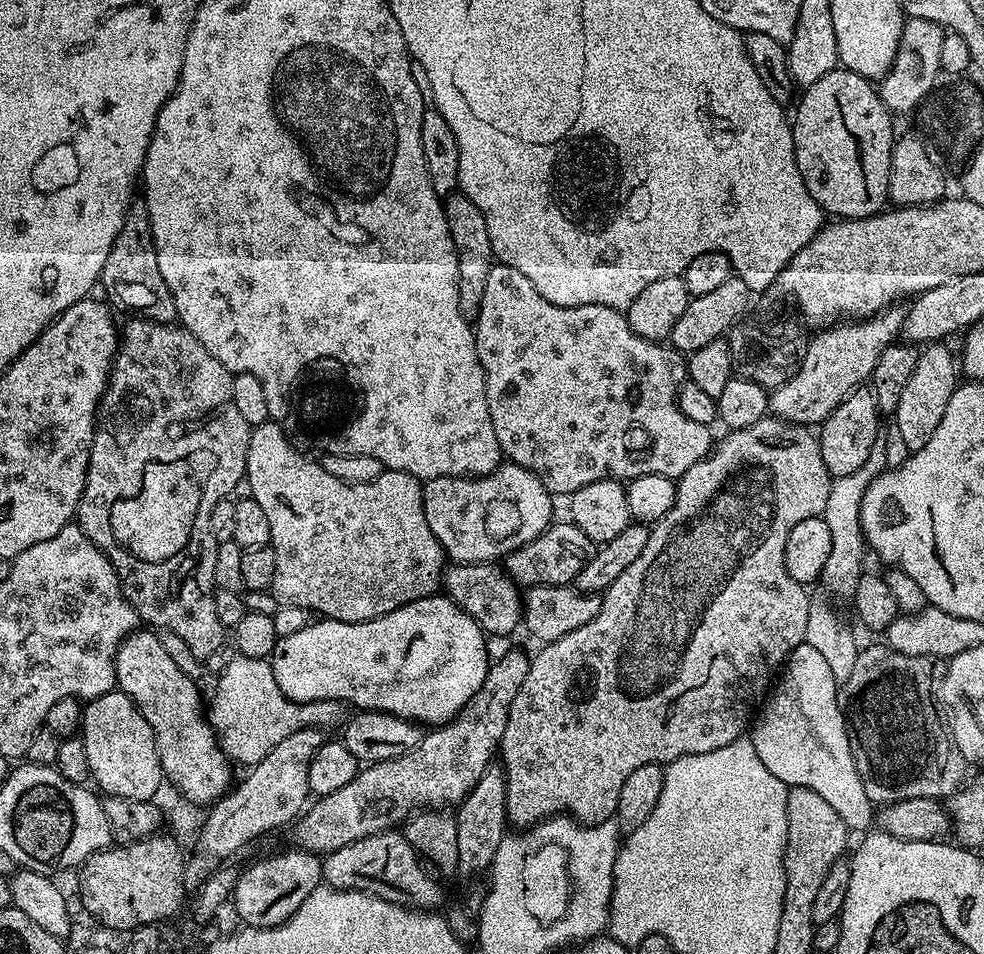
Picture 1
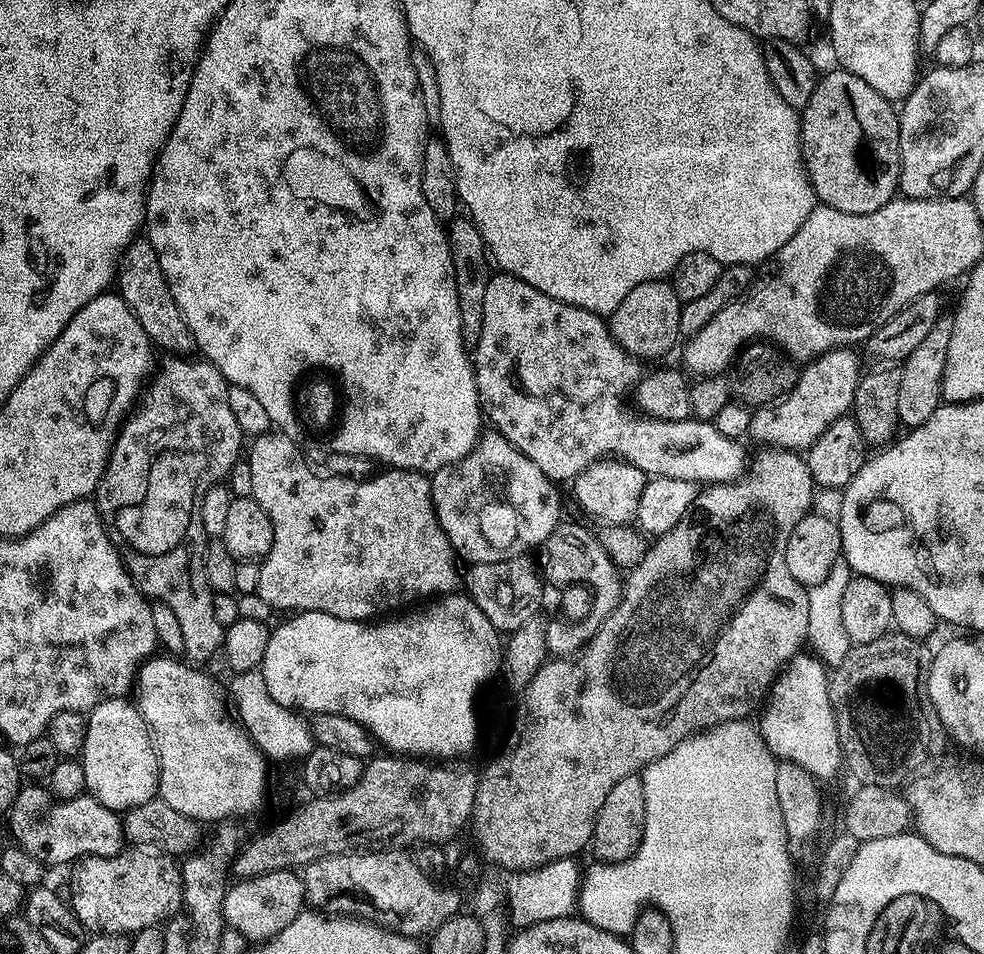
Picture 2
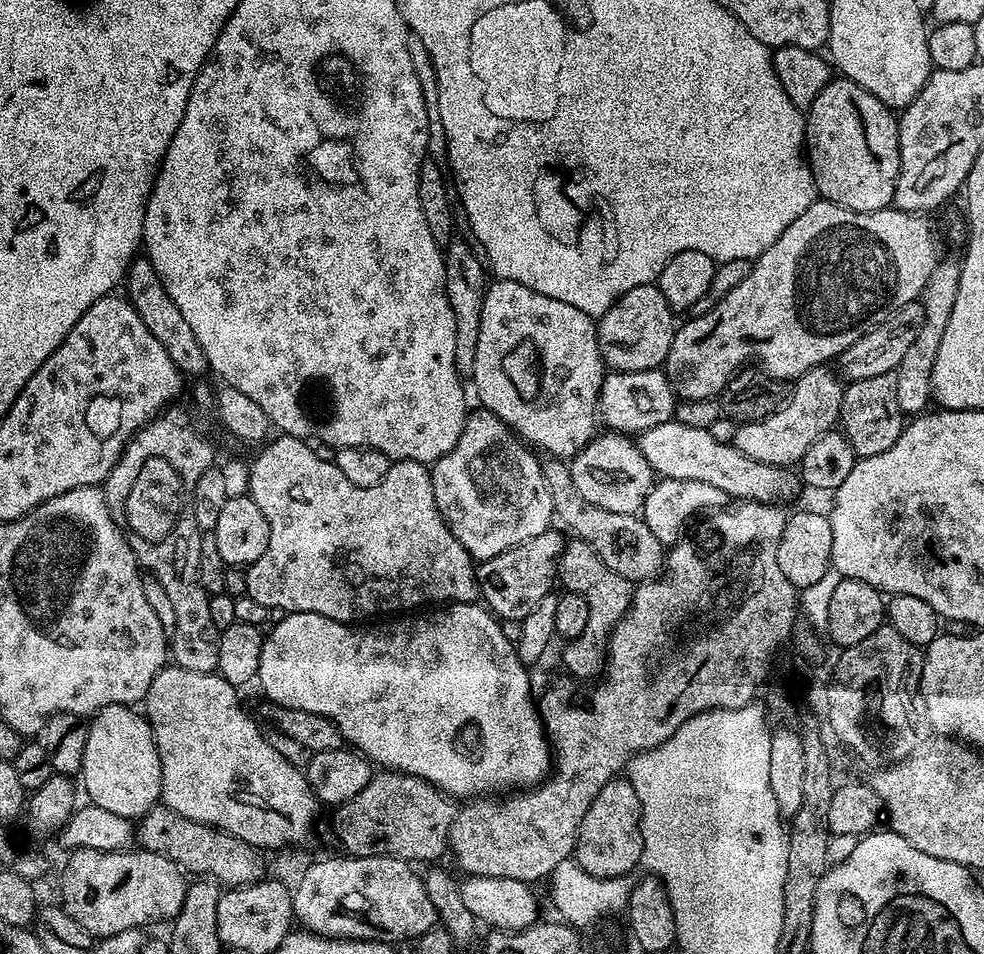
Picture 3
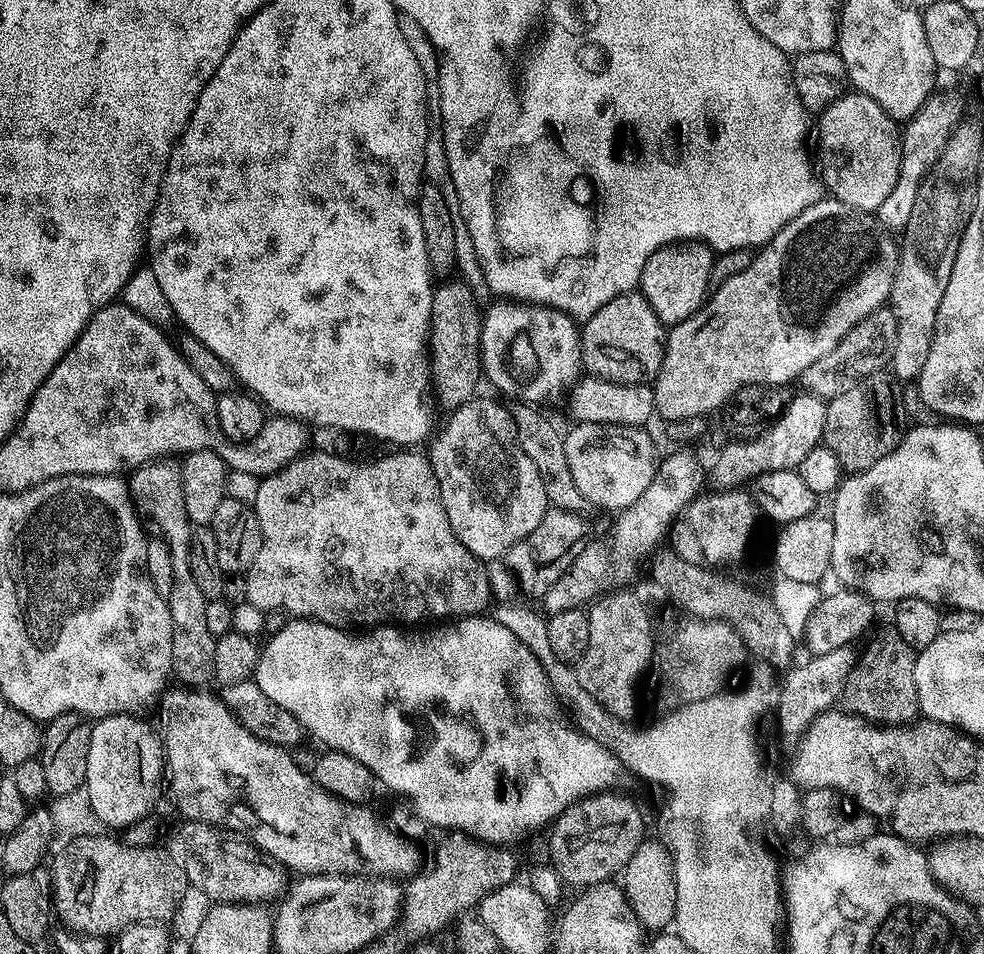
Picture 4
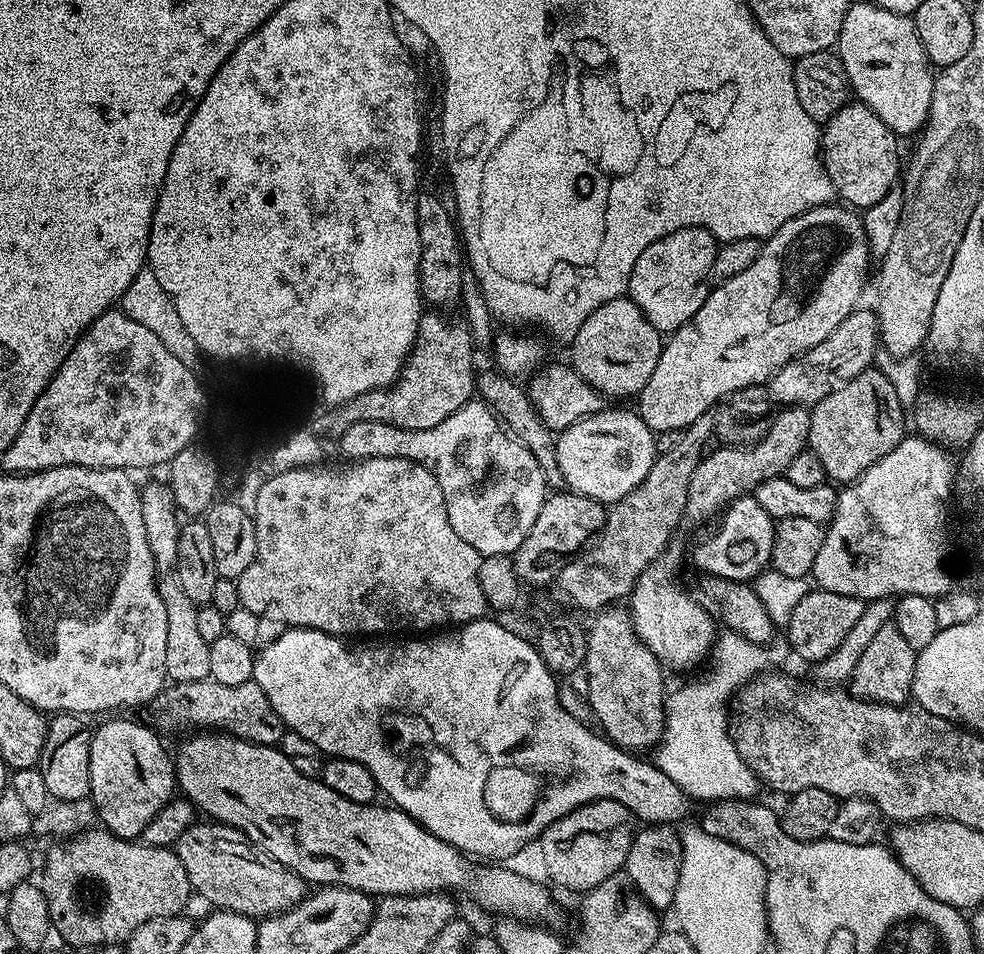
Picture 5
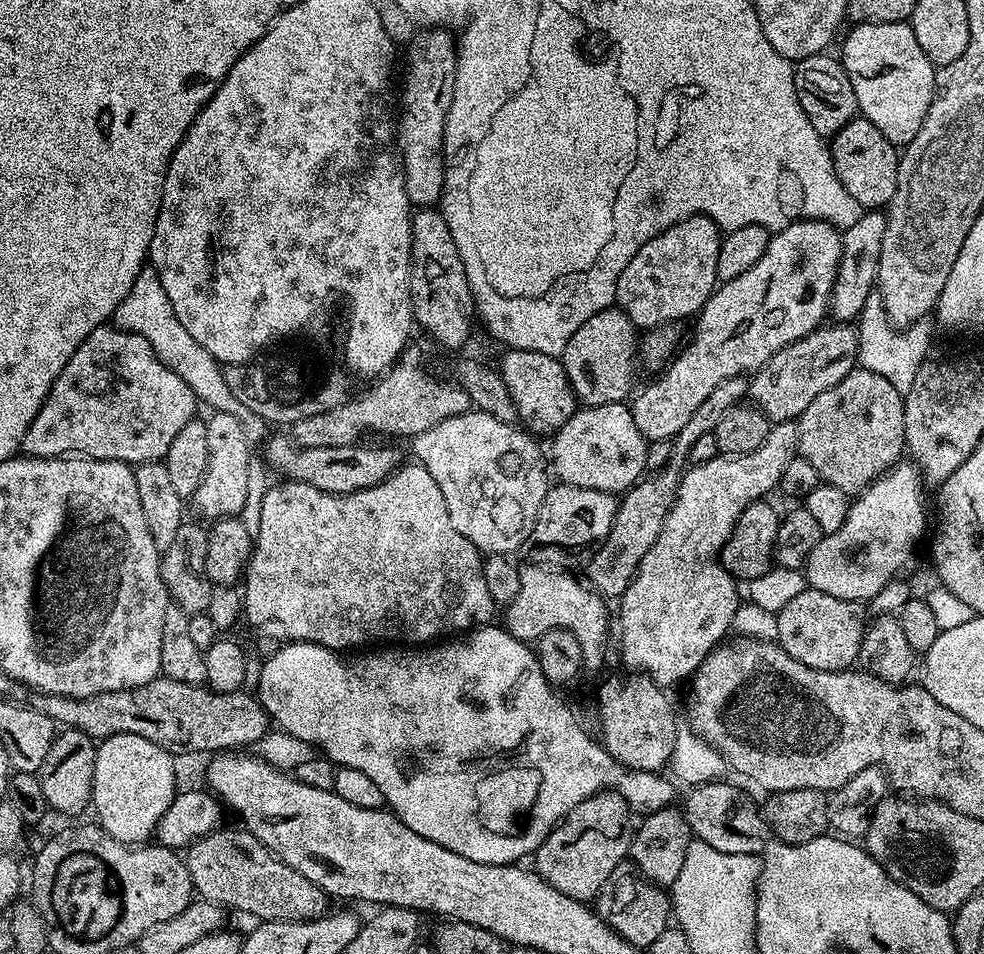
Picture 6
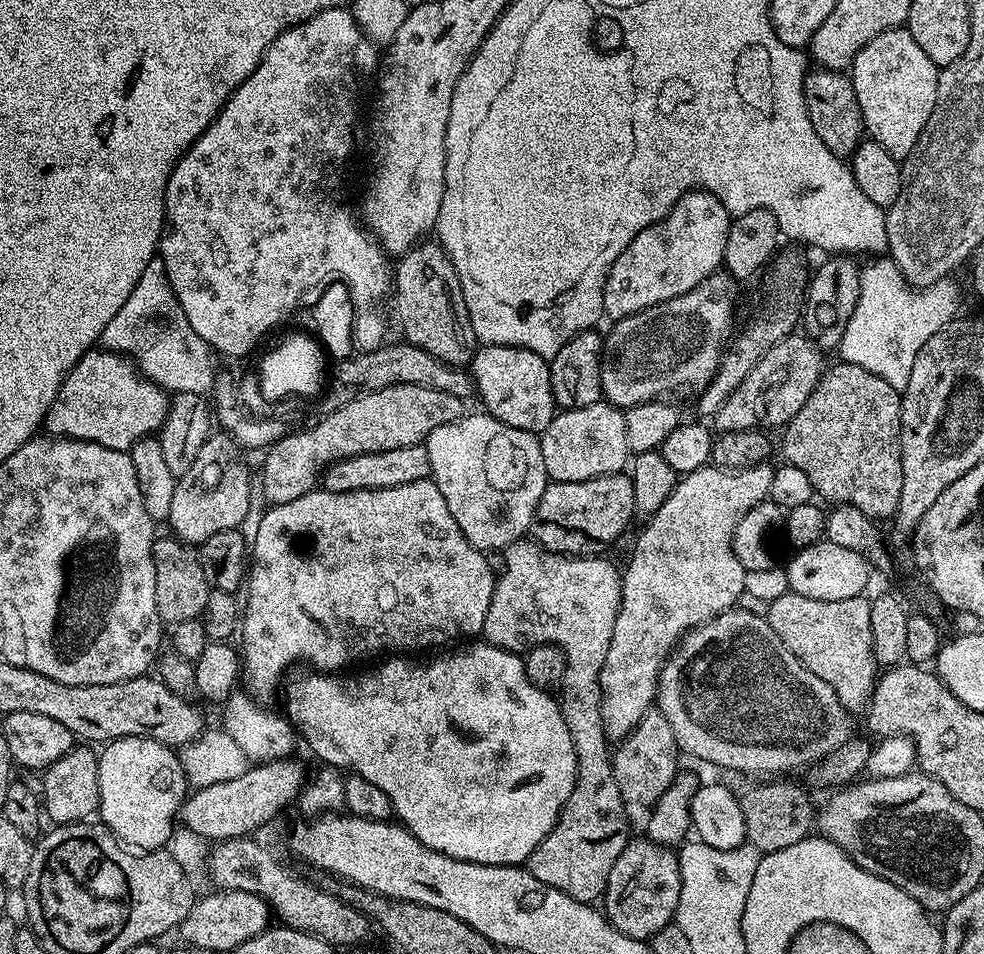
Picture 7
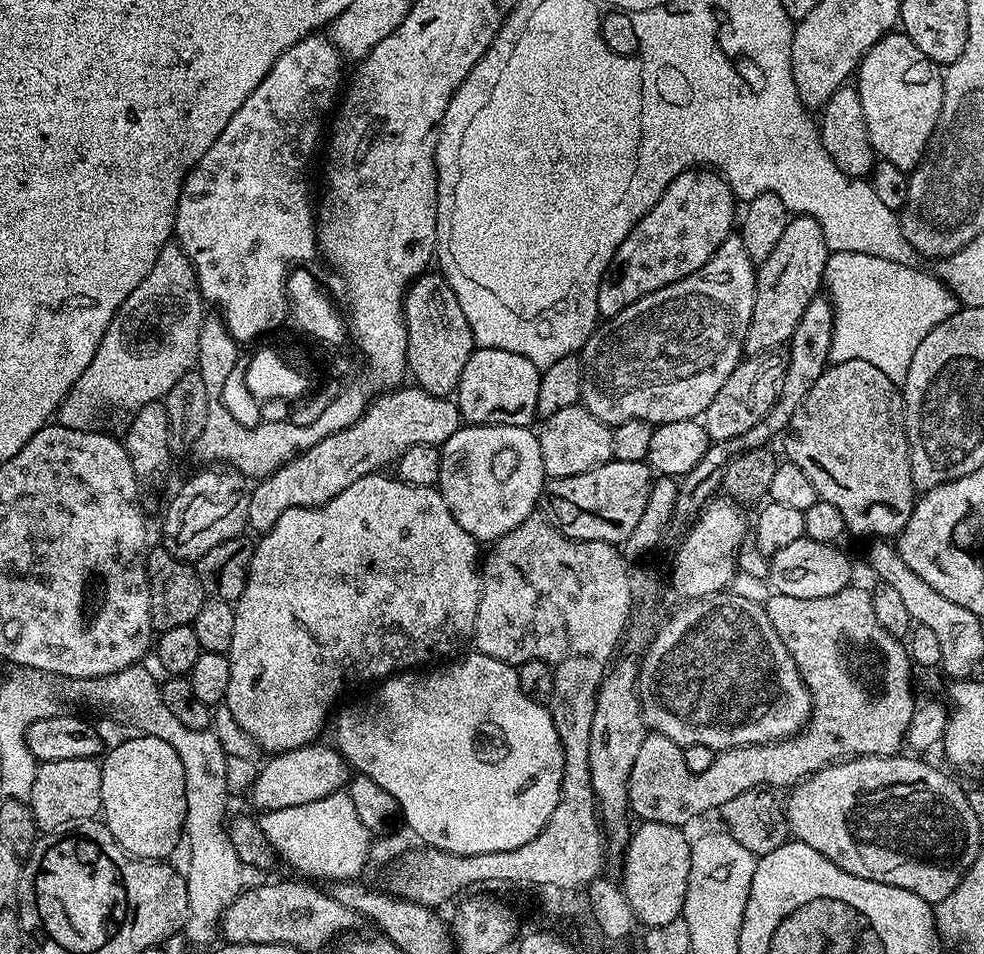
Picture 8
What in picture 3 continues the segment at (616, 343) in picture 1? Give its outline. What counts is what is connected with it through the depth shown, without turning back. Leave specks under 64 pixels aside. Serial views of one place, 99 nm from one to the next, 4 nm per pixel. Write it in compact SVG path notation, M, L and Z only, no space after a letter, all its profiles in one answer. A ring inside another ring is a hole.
M493 279L485 287L484 301L480 307L478 350L474 354L474 366L470 379L472 379L473 386L476 387L476 396L480 399L479 407L490 410L498 418L502 418L504 425L513 429L525 445L531 446L533 449L541 448L549 457L571 458L579 454L598 432L598 397L605 375L606 365L597 340L597 321L593 317L582 314L582 310L569 306L567 302L558 302L558 298L546 298L546 294L538 294L538 290L530 290L530 286L522 286L522 282ZM675 422L659 424L650 430L639 433L638 443L640 452L651 466L657 477L665 480L693 480L694 482L710 482L710 486L718 486L730 498L737 501L753 500L759 504L780 504L784 500L792 500L796 491L802 488L801 481L795 471L788 468L775 468L772 464L754 462L741 454L734 445L714 442L714 434L710 434L706 428L694 426L682 426Z

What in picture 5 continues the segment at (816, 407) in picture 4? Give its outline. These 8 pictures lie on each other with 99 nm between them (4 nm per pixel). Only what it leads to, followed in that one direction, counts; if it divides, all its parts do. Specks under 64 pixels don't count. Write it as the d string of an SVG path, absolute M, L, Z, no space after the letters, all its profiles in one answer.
M788 406L769 423L768 432L763 440L751 446L720 446L717 452L709 451L701 459L694 478L690 478L690 490L686 498L685 517L692 520L712 520L723 513L724 509L745 494L755 493L756 487L775 476L787 473L794 457L808 448L810 434L809 409L804 406Z

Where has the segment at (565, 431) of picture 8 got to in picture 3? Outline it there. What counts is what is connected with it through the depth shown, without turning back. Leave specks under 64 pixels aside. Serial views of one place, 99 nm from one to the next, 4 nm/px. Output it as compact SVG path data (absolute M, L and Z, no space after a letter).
M597 434L579 454L571 457L570 467L573 484L578 486L578 493L587 502L593 503L602 510L613 511L617 514L639 513L644 507L644 500L654 483L654 473L646 458L640 452L639 443L624 434Z

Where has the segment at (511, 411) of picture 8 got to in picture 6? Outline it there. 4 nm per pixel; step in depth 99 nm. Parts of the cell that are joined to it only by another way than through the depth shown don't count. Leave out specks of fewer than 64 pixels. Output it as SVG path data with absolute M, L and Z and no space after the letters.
M514 348L503 354L504 357L499 357L498 369L513 399L519 423L537 437L551 437L578 411L578 399L567 380L567 370L557 357L538 354L534 350Z

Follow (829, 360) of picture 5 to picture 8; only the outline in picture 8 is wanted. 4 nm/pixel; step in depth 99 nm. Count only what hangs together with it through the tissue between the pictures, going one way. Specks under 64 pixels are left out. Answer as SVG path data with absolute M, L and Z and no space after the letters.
M783 351L753 352L745 355L736 369L722 382L722 390L714 394L714 402L706 406L702 423L712 442L733 440L753 426L758 426L774 406L782 390L784 375L788 369L788 358Z

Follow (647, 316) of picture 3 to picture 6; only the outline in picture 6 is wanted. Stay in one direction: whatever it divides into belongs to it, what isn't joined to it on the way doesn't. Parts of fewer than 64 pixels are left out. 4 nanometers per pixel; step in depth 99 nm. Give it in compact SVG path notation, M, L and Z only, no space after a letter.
M613 306L599 311L588 318L574 332L566 349L560 357L561 364L567 370L567 380L571 384L577 399L585 406L615 404L625 401L632 386L632 371L638 360L638 329L627 315Z

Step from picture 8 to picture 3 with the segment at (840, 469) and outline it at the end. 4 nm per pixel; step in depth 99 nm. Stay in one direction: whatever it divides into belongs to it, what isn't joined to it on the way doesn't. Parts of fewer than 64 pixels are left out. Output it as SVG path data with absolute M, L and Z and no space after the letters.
M895 372L853 380L845 387L838 424L857 457L873 456L882 454L882 450L890 450L890 446L898 442L905 423L906 414L898 406Z

